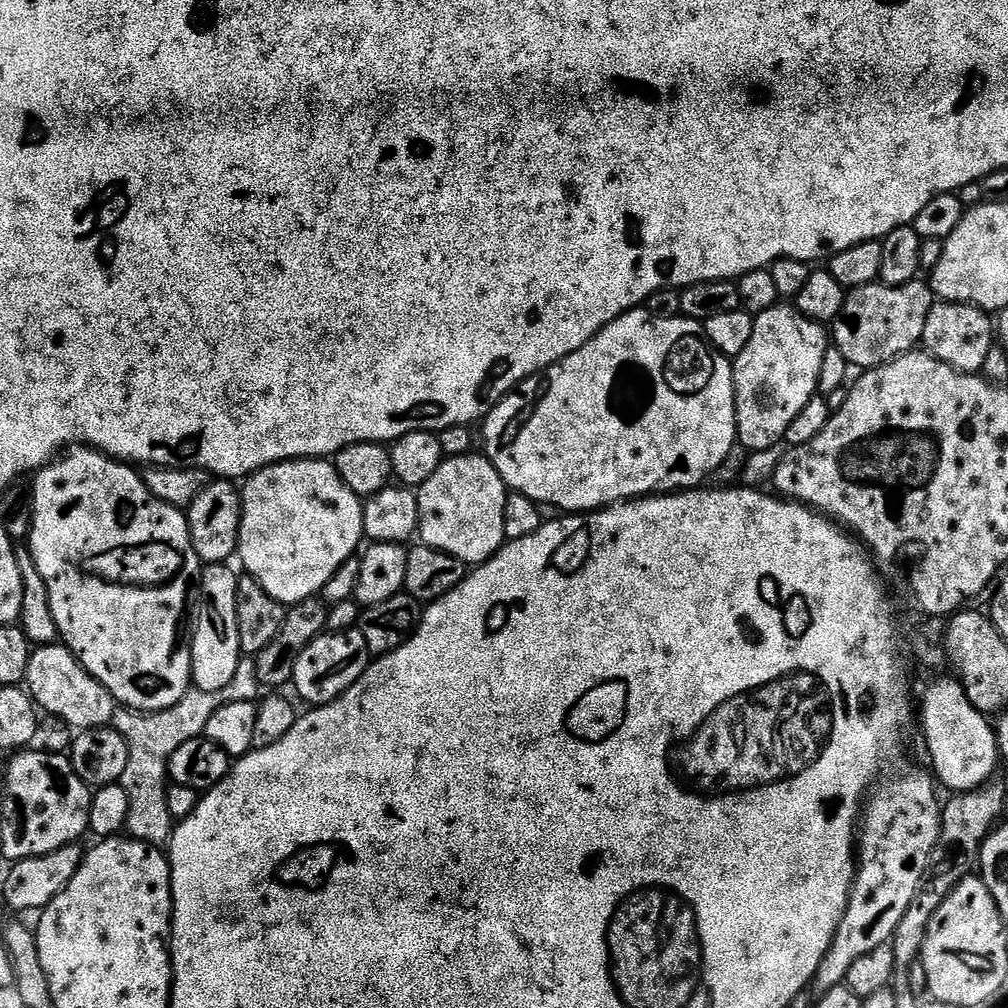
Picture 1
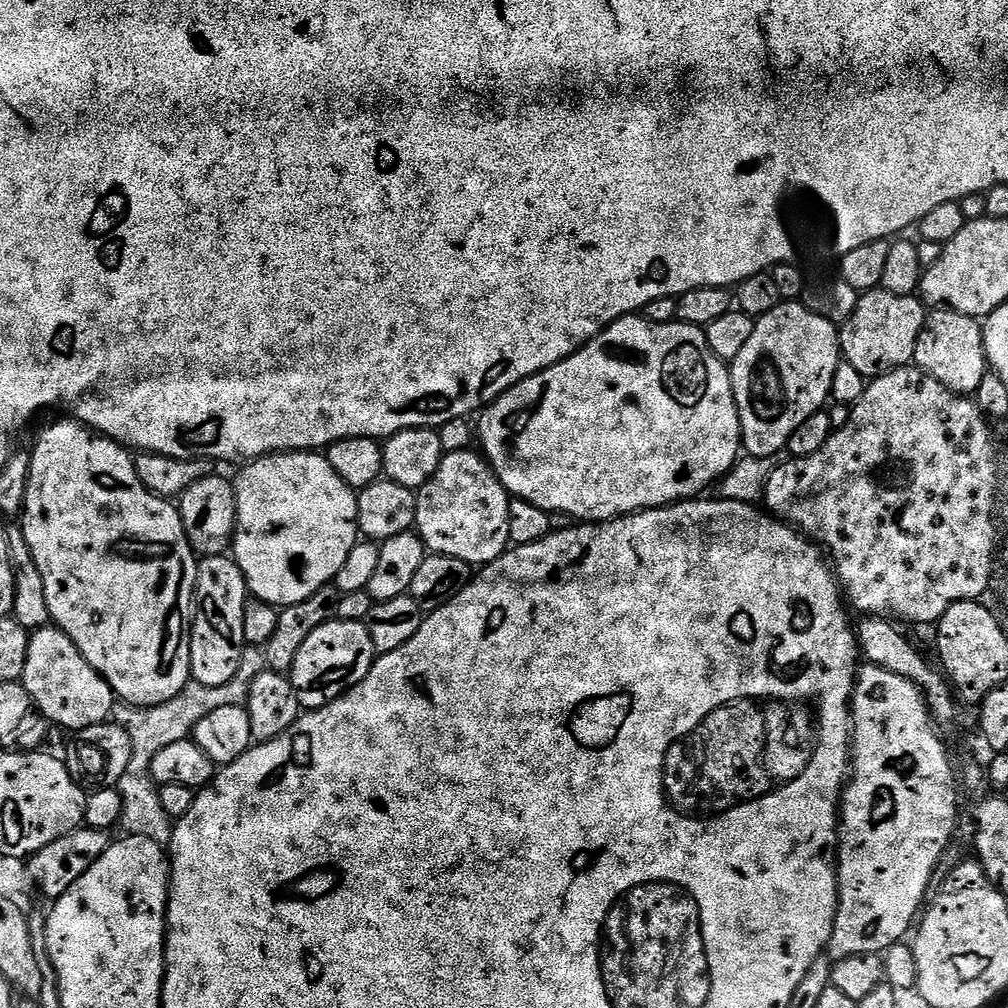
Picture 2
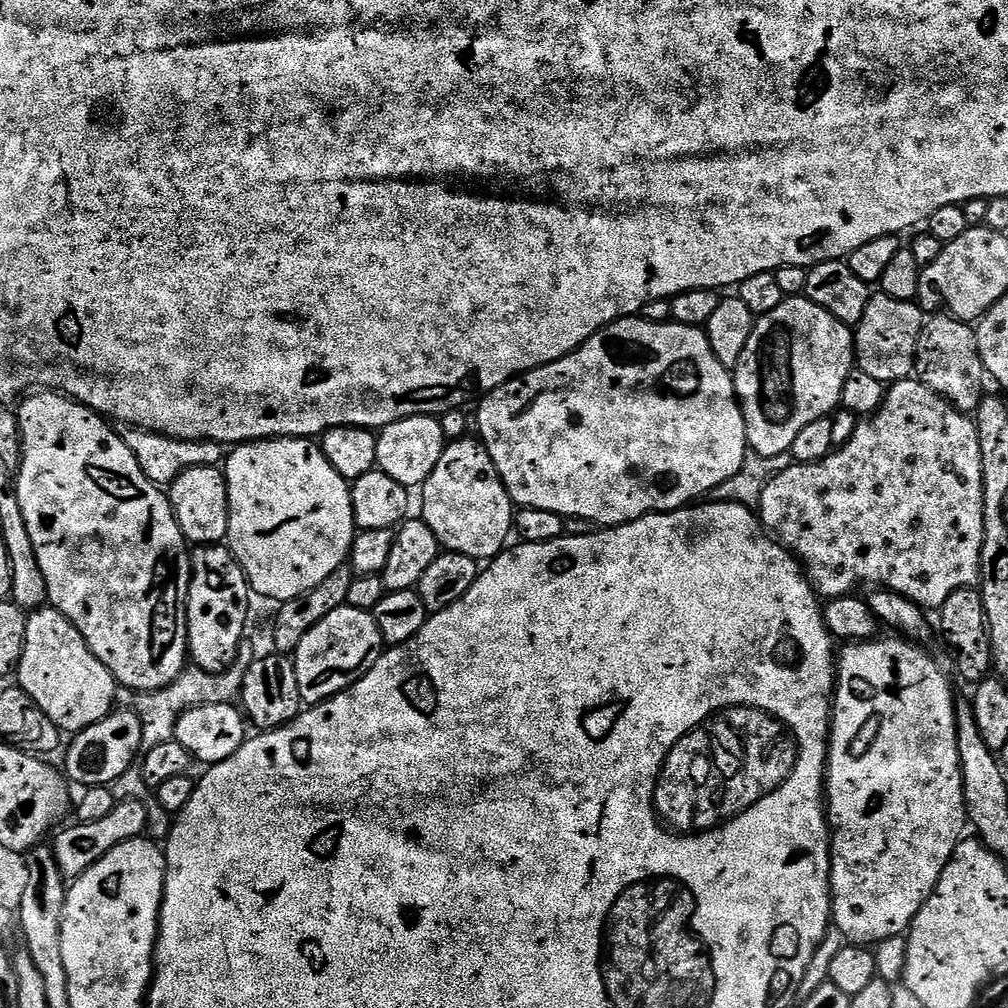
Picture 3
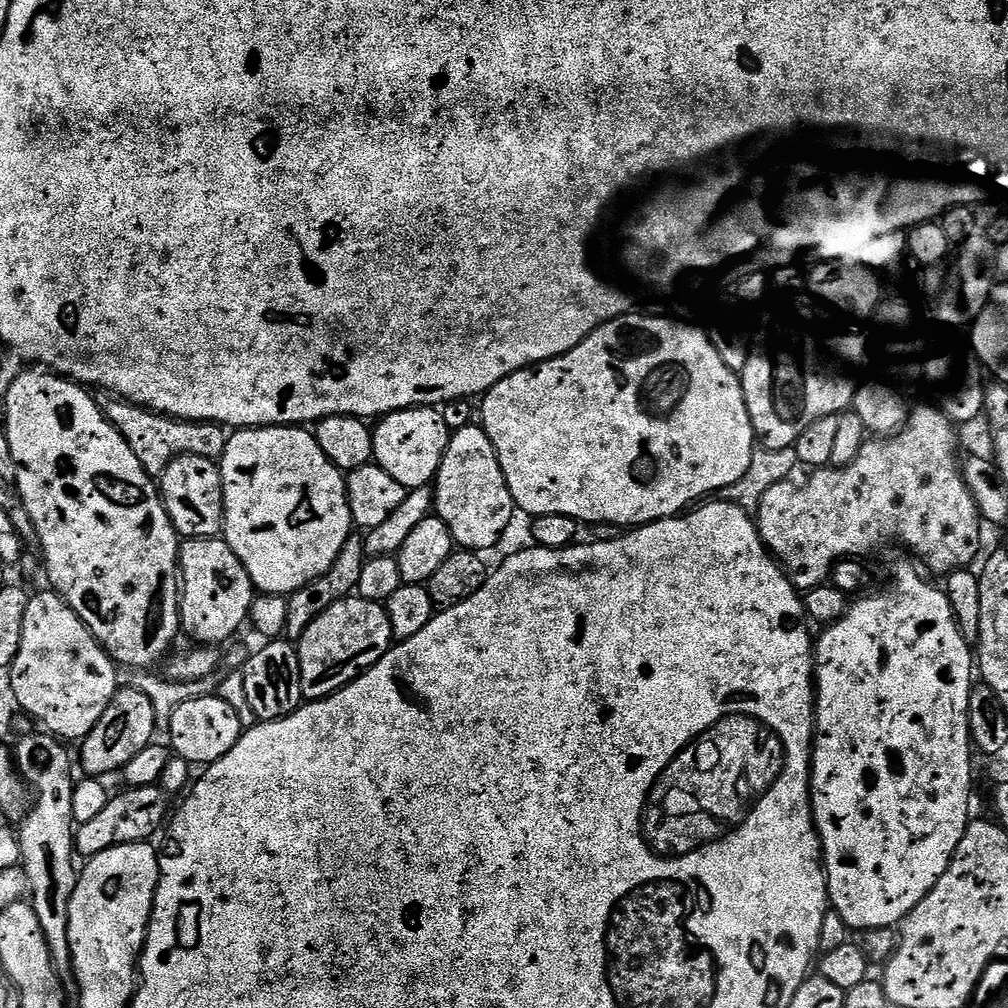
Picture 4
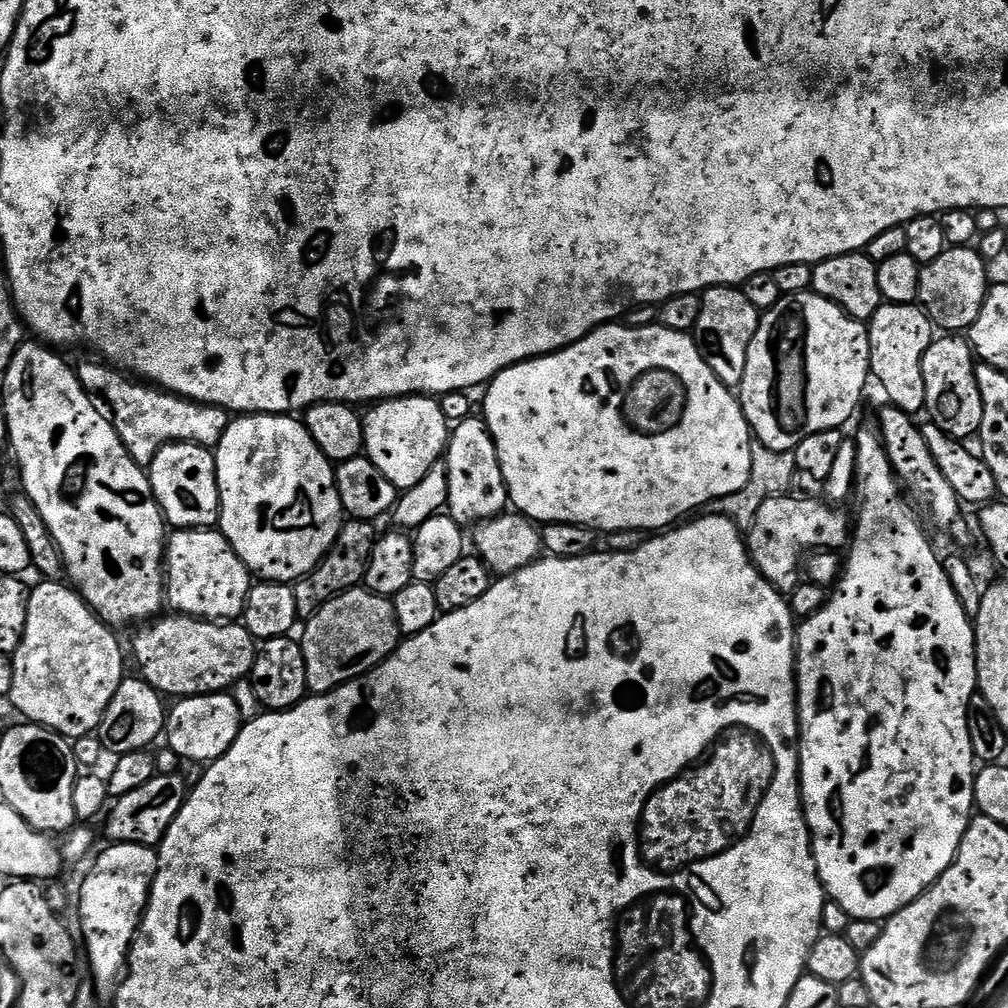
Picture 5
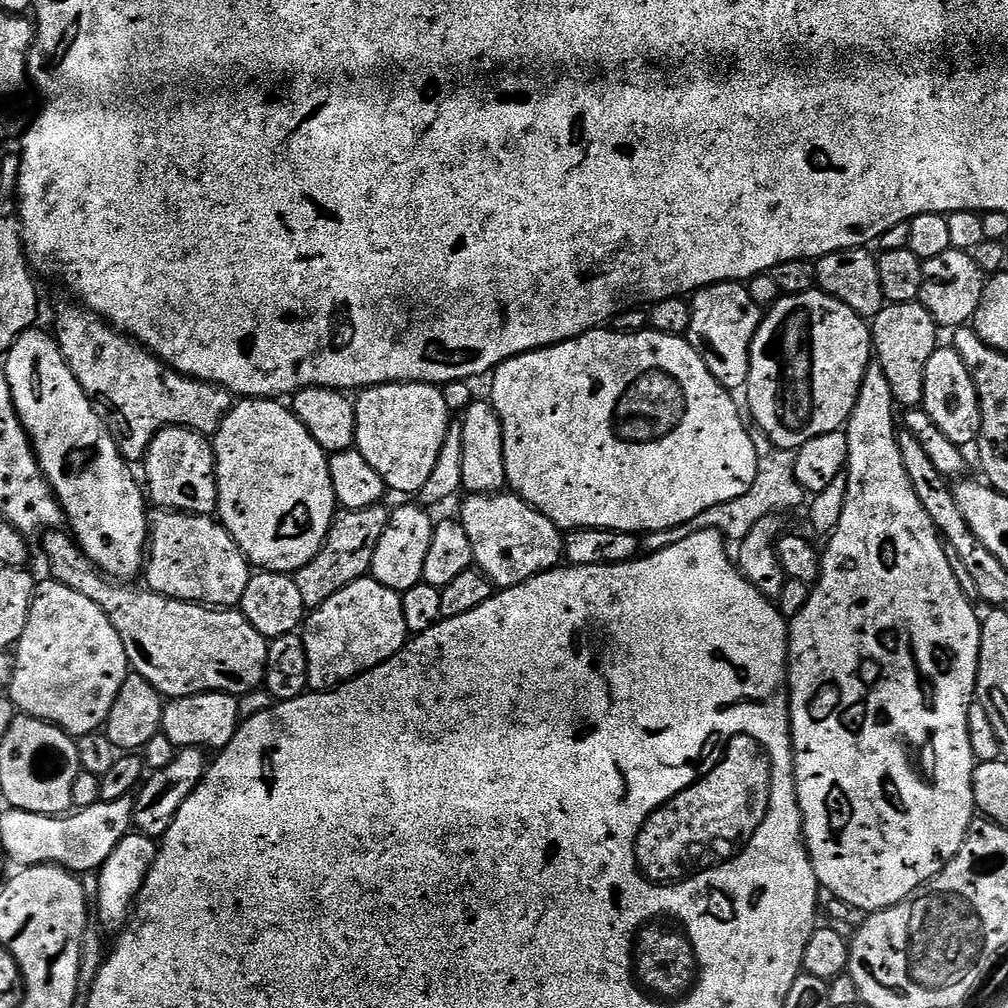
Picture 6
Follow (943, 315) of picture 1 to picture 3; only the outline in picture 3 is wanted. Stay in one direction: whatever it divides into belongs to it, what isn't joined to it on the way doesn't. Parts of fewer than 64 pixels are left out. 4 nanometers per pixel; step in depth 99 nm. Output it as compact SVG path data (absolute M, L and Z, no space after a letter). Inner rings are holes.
M951 314L929 315L918 338L914 376L927 388L938 393L947 404L953 404L958 411L965 414L975 413L986 395L986 373L982 354L978 350L975 327L969 321L959 320Z

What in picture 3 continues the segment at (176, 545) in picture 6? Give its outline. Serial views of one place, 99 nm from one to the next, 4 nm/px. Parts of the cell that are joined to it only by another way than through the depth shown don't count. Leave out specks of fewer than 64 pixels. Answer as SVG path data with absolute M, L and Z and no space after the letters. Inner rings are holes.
M210 544L207 546L200 546L191 553L192 557L192 577L190 578L190 586L188 587L188 655L191 663L197 668L206 670L207 672L221 672L226 670L240 655L240 646L245 643L246 636L244 636L244 627L248 624L248 596L250 597L250 589L248 587L248 579L242 570L242 566L232 555L227 547L220 544Z

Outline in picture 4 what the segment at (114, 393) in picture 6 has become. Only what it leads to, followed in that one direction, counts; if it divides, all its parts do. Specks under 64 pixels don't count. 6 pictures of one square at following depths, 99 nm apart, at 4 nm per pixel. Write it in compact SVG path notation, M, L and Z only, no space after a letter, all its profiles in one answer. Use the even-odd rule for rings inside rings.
M104 398L99 401L104 416L126 438L126 446L134 450L138 462L142 462L142 470L153 478L163 476L166 466L174 462L174 458L197 456L219 461L228 445L229 429L223 424L207 424L201 420L176 420L173 416L162 416L152 412L140 404L131 404L119 398Z

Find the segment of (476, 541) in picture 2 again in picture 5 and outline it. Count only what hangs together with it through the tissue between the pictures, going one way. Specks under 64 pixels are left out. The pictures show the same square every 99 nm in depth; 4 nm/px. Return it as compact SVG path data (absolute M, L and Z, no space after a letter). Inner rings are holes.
M473 414L451 429L446 463L450 482L446 512L461 526L475 526L493 520L509 507L508 487L502 478L502 466L498 466L498 450L488 425L479 415Z

